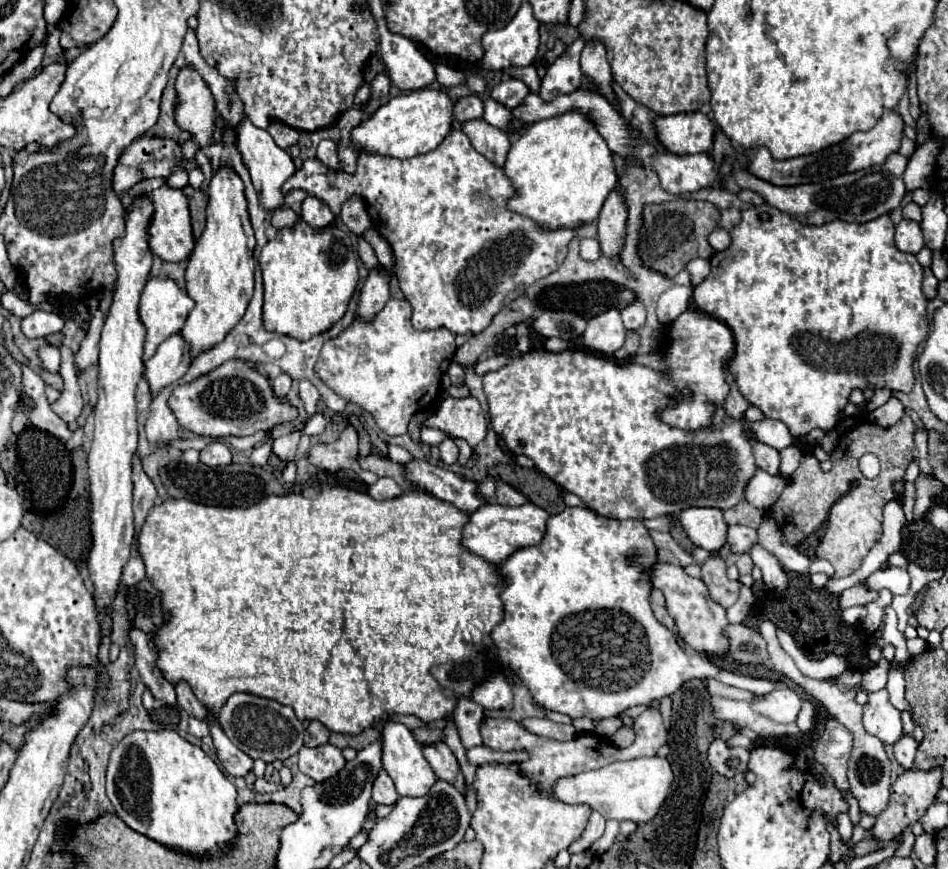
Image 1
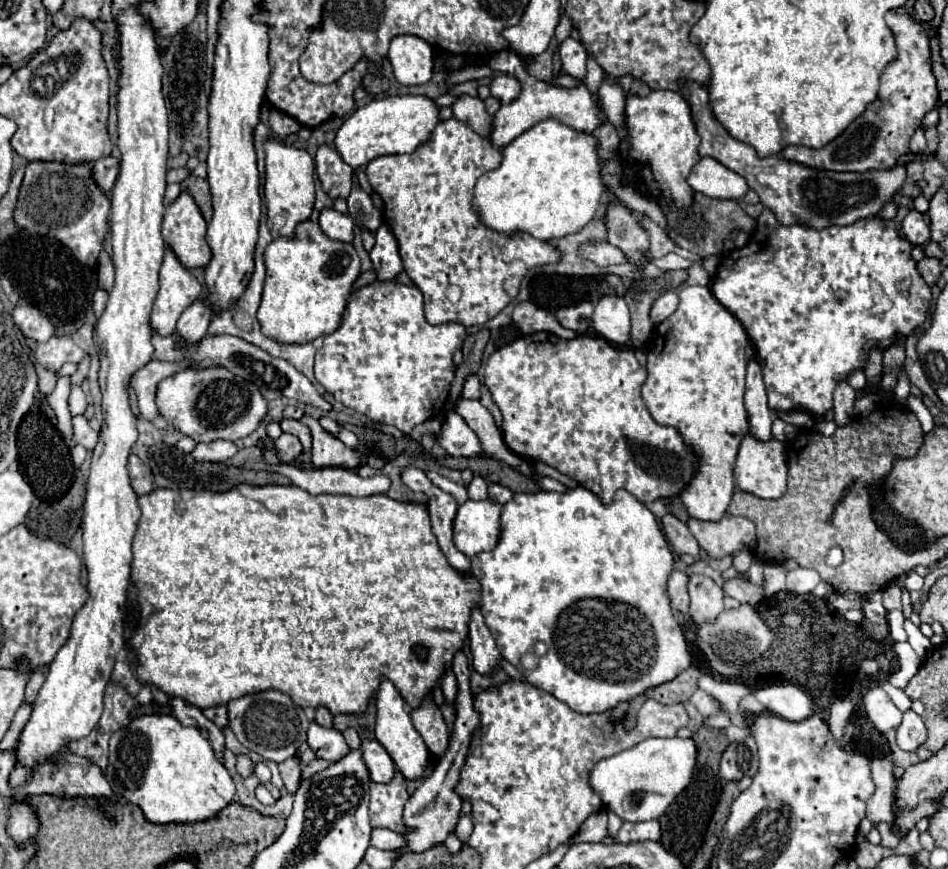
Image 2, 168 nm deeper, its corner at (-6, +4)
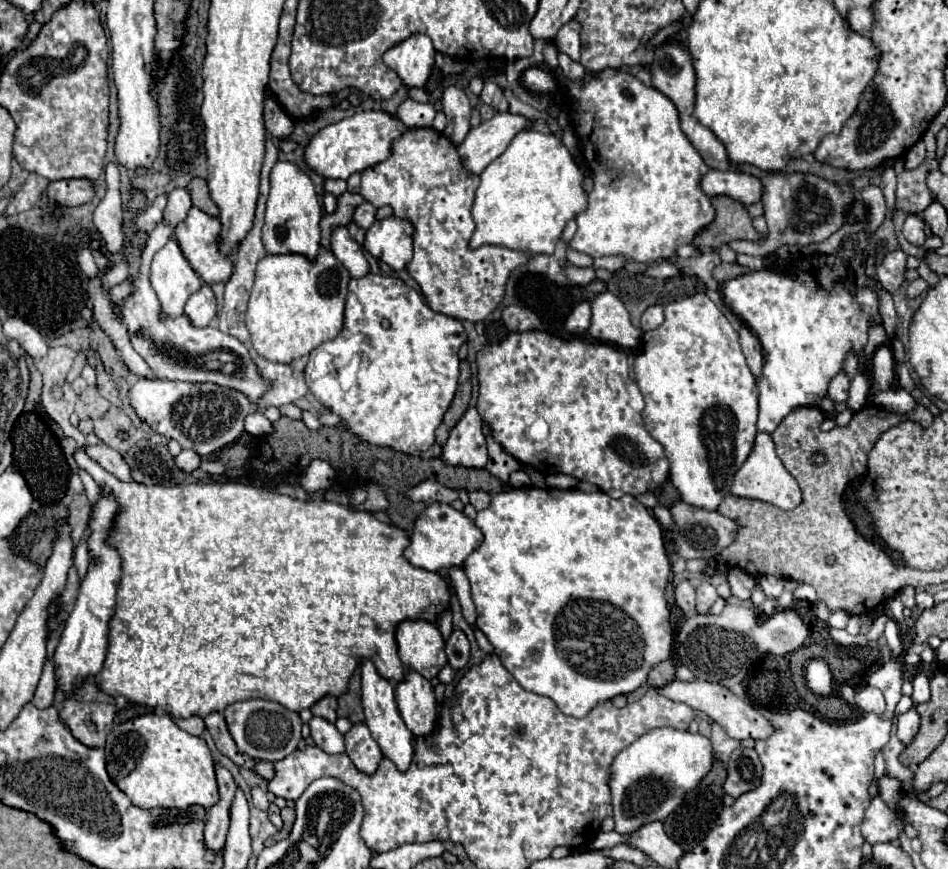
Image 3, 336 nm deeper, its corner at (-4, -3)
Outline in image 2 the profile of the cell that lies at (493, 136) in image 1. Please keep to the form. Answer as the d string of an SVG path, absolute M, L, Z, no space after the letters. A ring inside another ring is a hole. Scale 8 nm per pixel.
M461 95L461 97L455 99L451 109L453 109L453 117L455 119L459 119L461 123L467 123L477 135L489 137L493 119L485 111L485 105L483 105L481 99L475 99L475 97L469 97L469 95Z

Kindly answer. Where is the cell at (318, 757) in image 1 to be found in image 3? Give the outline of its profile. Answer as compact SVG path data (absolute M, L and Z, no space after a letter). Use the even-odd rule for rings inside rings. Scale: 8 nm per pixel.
M313 716L309 722L309 730L311 730L311 738L313 738L315 746L319 746L323 752L327 752L327 754L343 754L345 752L343 736L337 732L335 724Z

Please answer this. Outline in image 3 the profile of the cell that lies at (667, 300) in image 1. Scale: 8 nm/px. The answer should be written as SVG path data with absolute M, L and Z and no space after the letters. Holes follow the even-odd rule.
M649 306L643 316L641 316L641 330L647 332L647 330L655 330L663 324L665 320L665 314L663 314L663 306Z

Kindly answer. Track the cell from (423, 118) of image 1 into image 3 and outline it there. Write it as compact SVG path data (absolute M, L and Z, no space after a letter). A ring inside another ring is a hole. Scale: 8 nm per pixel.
M383 110L357 112L337 124L323 128L305 148L305 160L323 178L347 180L351 174L363 172L365 168L387 160L391 156L393 142L405 132L407 126L393 114L387 114Z

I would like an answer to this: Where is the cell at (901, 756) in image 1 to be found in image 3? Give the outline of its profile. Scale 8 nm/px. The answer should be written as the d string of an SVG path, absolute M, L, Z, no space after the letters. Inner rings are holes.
M911 708L909 712L905 712L897 718L897 738L905 746L909 746L913 742L913 738L917 736L917 730L919 730L919 714L915 708Z

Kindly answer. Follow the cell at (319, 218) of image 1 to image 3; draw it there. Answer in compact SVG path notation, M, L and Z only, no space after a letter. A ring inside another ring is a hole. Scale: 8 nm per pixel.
M347 226L333 228L331 252L345 264L353 278L363 278L369 272L369 262L365 260L361 246L351 238Z

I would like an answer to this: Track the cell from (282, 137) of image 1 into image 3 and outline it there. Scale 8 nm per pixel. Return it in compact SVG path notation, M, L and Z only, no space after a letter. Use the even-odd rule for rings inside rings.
M267 96L267 100L265 100L263 118L265 118L267 132L273 134L275 138L287 138L295 128L293 118L289 114L285 114L285 110L277 104L277 100L273 96Z

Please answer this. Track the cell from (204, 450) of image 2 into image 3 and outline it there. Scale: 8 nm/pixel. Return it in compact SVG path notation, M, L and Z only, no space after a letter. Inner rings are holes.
M181 450L181 454L175 458L175 462L177 462L177 466L181 466L181 470L193 472L201 466L203 458L195 450Z

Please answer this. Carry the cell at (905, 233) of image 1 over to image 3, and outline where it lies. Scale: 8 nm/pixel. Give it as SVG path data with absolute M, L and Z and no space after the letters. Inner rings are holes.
M909 214L905 224L903 224L903 236L913 244L913 246L923 246L925 242L925 232L923 232L923 220L915 214Z

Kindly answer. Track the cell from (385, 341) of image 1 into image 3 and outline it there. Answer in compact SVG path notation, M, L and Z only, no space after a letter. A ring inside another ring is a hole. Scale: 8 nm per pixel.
M367 274L363 278L351 278L347 302L345 302L345 324L343 324L343 330L339 332L337 338L329 340L329 342L323 342L321 346L317 346L309 354L309 362L305 366L305 382L307 382L309 390L313 392L313 396L327 410L331 410L337 416L341 416L341 420L347 422L349 432L357 434L361 440L365 440L369 444L389 446L389 448L401 450L405 454L423 452L423 450L427 450L435 442L435 428L441 424L443 414L445 414L445 410L449 408L449 404L453 400L453 394L455 394L455 388L457 388L457 376L459 376L459 358L457 358L457 352L459 352L459 348L461 348L461 344L465 340L467 340L467 336L465 336L463 324L459 320L433 312L423 302L423 296L419 292L415 292L411 286L407 286L403 280L393 278L393 276L379 276L379 274Z

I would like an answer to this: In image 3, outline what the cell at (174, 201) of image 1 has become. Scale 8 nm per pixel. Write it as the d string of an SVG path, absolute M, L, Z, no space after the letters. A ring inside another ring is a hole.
M191 208L187 218L175 226L175 240L181 246L181 252L185 254L187 262L193 266L193 270L197 270L199 278L203 282L207 282L207 284L211 284L211 282L227 282L231 272L233 272L231 258L219 254L219 248L217 248L219 230L221 230L219 220L213 218L213 216L207 216L205 212L201 212L197 208Z

